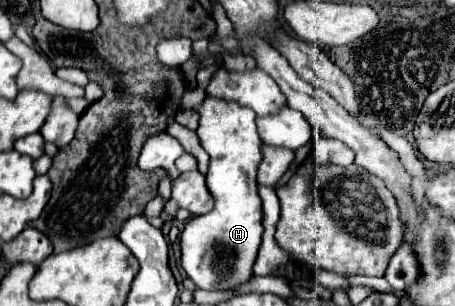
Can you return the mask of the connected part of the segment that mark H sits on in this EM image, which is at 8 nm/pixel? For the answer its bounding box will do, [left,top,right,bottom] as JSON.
[180,98,262,290]

